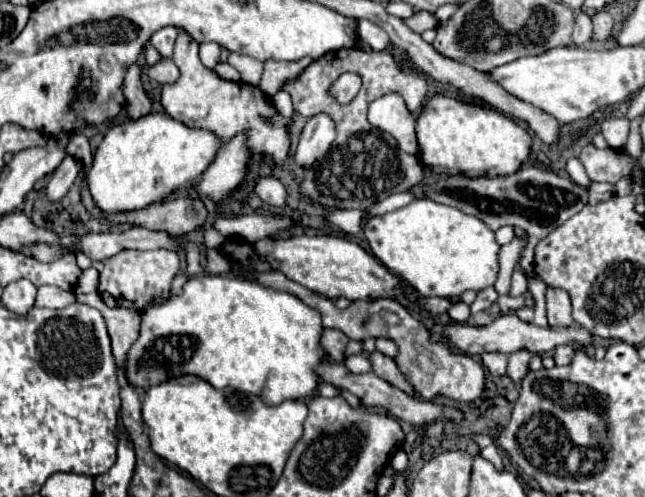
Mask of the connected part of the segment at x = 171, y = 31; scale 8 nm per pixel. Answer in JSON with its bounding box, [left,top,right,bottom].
[149,26,177,58]

